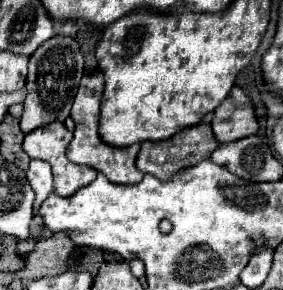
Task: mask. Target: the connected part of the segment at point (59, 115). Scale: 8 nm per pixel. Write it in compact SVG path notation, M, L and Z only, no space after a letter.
M56 34L52 40L44 42L32 56L30 56L30 70L26 80L26 100L24 112L20 118L20 128L24 132L32 132L38 126L50 122L64 122L70 116L72 100L76 96L76 88L80 78L84 76L84 56L78 48L78 42L70 36Z

